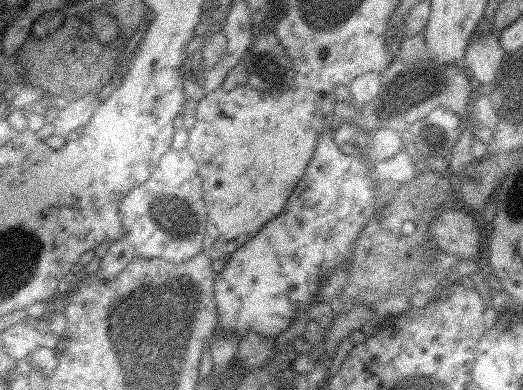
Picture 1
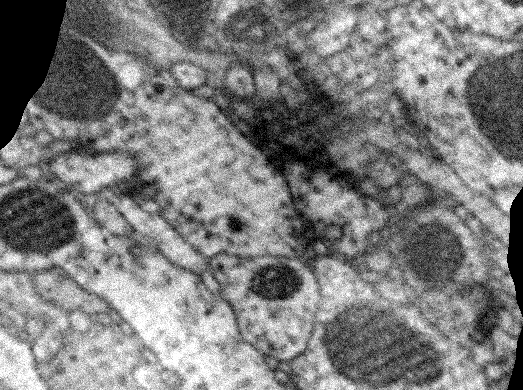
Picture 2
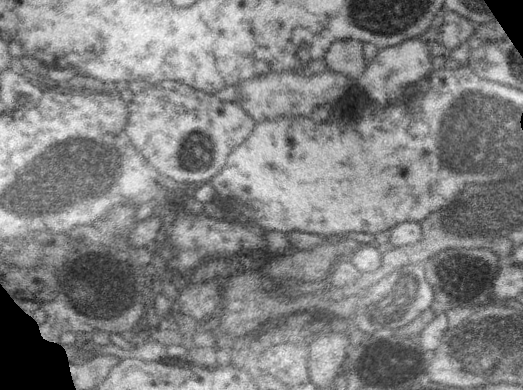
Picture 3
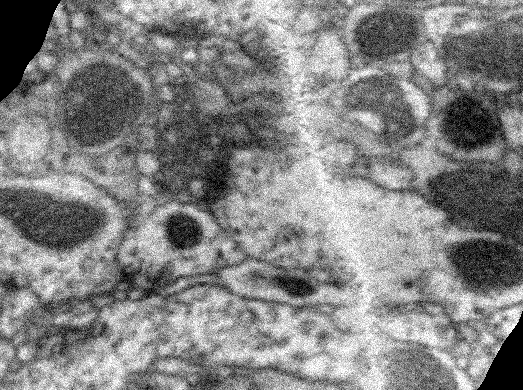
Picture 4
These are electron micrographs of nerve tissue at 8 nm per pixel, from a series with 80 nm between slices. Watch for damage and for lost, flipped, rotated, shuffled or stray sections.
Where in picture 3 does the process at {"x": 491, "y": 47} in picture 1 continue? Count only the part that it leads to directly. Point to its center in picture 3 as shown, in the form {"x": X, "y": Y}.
{"x": 513, "y": 281}

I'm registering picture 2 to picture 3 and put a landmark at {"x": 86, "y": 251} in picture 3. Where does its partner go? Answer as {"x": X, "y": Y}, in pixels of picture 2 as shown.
{"x": 415, "y": 287}

